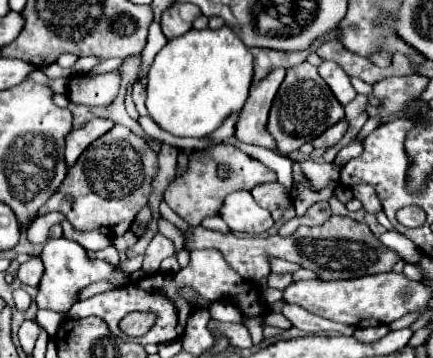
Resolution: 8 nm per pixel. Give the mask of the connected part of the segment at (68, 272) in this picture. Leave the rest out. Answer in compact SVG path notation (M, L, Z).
M65 237L59 239L49 239L41 251L41 261L45 265L45 273L43 279L39 283L39 293L35 297L37 305L41 309L55 309L55 311L63 311L67 313L71 309L71 305L77 301L77 291L87 287L89 283L95 281L127 281L127 277L123 273L117 271L117 267L105 263L105 261L93 261L87 257L87 251Z

